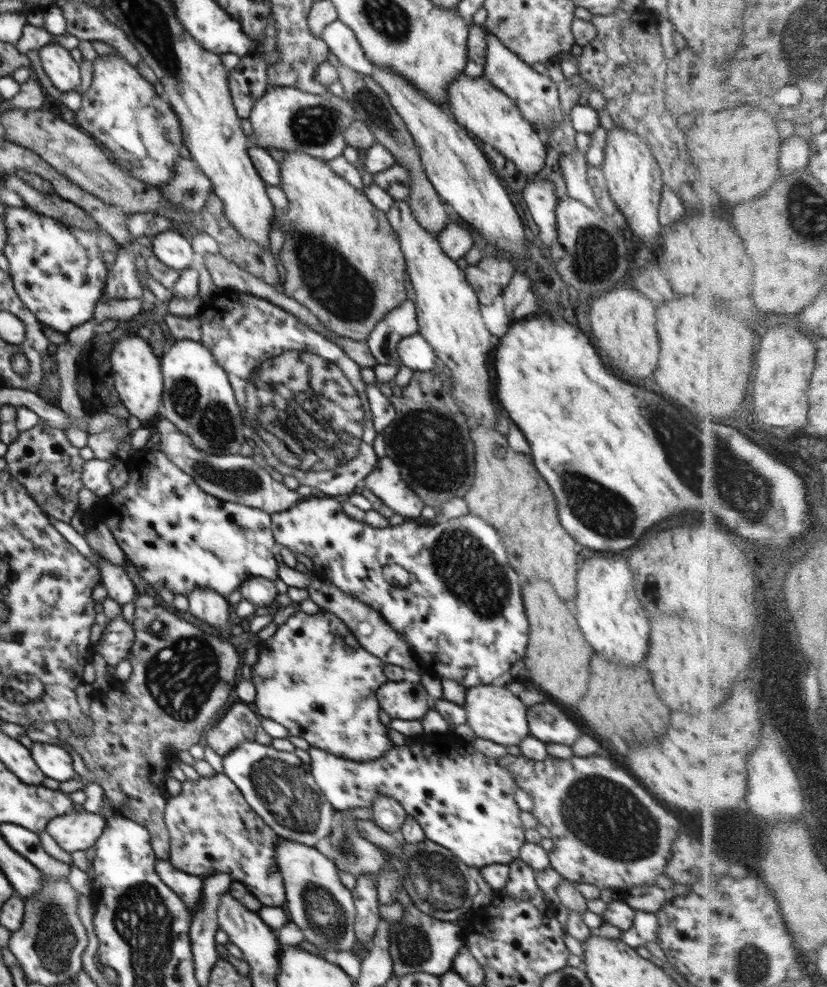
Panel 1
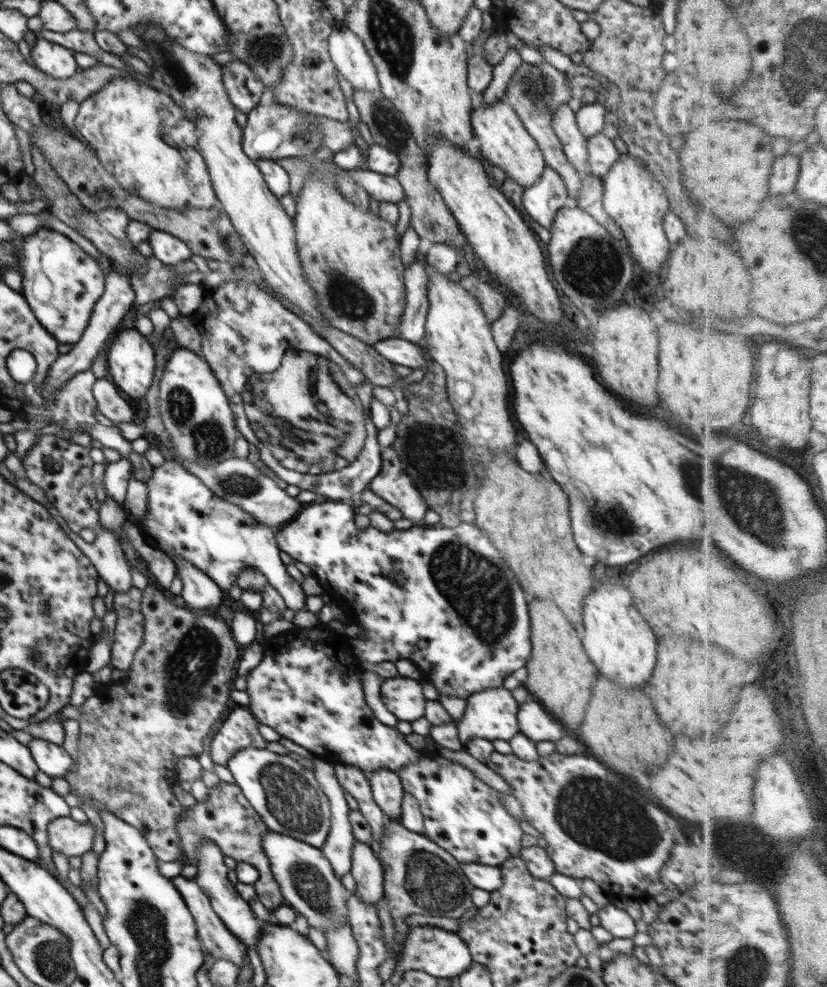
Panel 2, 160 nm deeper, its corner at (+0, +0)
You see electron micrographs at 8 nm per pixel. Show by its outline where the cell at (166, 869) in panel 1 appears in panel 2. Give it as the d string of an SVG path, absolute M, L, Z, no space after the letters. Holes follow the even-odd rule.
M178 875L170 880L182 893L188 910L194 917L203 950L207 950L217 959L223 958L233 962L239 969L245 962L249 962L247 946L226 928L195 879L185 879Z

